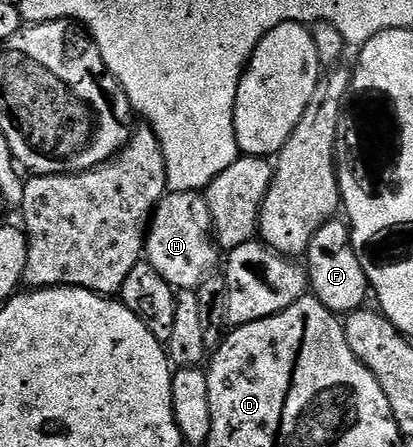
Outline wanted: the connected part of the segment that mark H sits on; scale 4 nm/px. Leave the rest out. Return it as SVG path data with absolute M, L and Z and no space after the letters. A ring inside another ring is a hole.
M168 192L163 200L155 206L155 212L151 214L149 228L145 233L145 261L146 264L152 265L167 282L179 291L198 290L199 284L214 270L211 268L213 268L218 261L220 264L221 250L218 244L213 240L211 212L207 206L207 198L202 192Z

